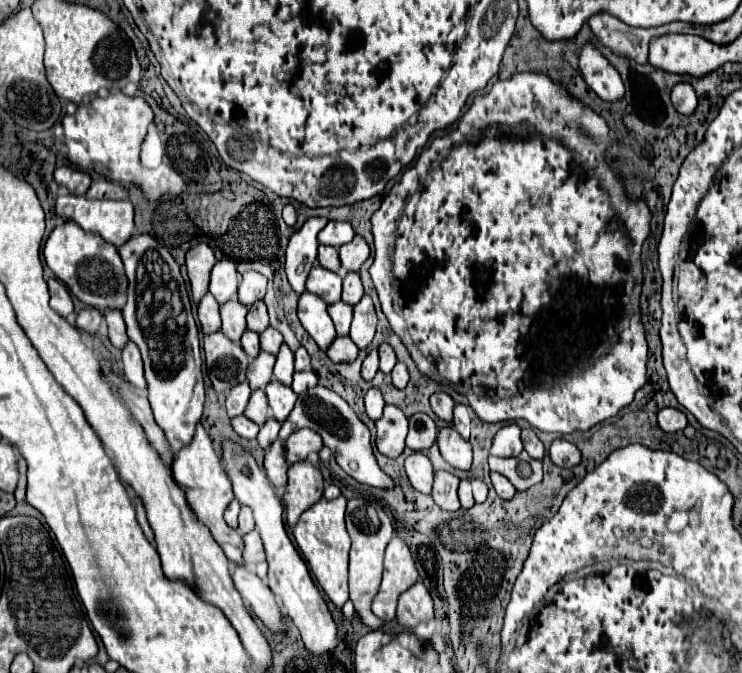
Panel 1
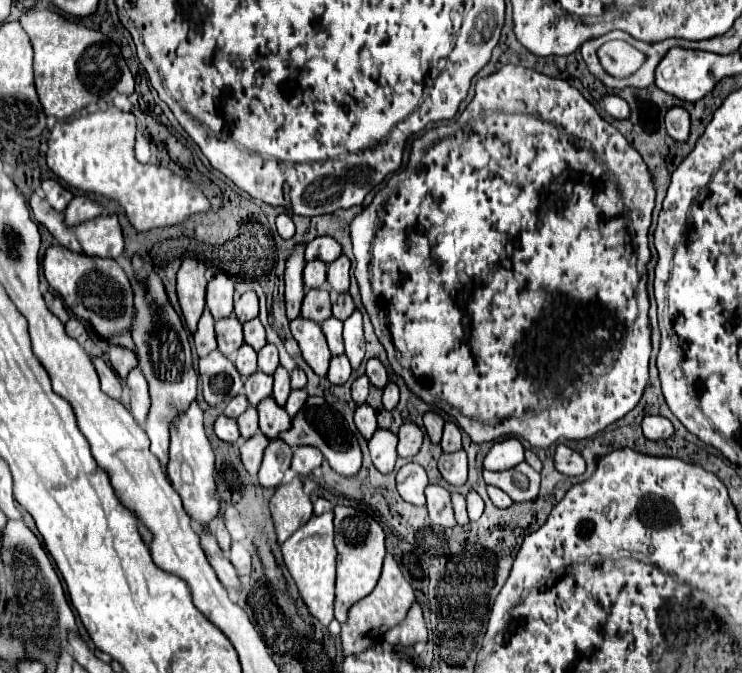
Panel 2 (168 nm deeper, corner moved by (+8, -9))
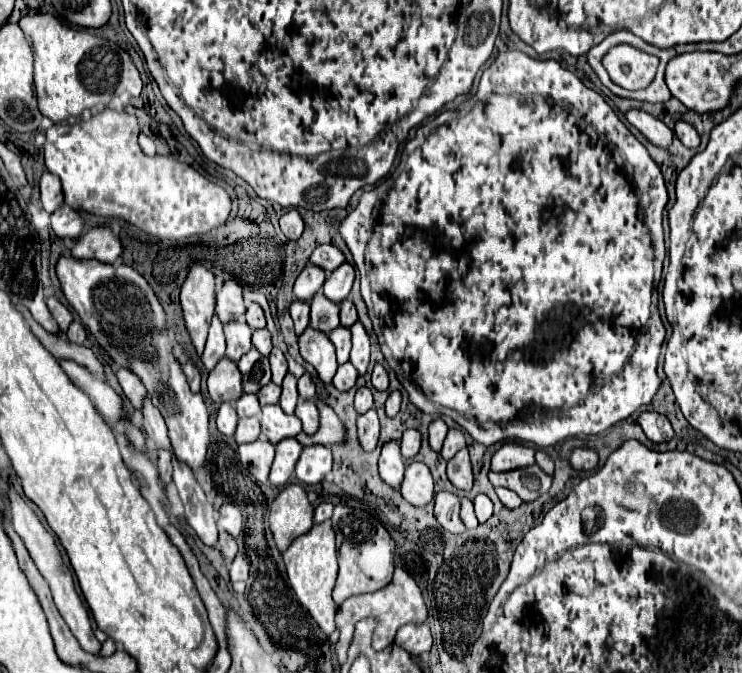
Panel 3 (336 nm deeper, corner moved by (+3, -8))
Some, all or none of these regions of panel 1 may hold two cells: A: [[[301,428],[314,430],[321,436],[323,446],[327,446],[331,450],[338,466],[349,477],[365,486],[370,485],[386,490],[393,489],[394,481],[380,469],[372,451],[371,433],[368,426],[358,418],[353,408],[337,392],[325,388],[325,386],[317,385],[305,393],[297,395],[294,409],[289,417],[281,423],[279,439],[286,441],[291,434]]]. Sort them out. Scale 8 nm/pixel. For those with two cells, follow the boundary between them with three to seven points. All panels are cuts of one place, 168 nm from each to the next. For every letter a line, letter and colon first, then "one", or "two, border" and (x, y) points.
A: one

